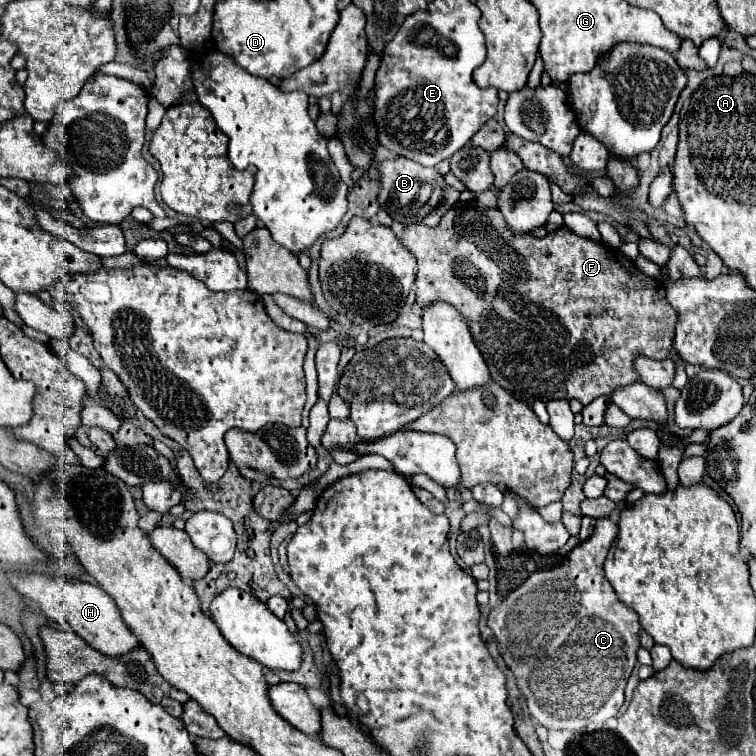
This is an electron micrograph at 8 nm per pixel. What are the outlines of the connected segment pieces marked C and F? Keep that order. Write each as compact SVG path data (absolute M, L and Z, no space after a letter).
M598 518L590 538L576 544L560 564L534 572L488 614L488 626L494 632L500 656L516 676L532 718L546 728L594 732L600 730L612 712L618 712L624 704L624 688L640 648L640 624L638 614L620 604L614 588L602 572L602 564L616 536L618 526L610 518Z
M472 200L466 202L466 210L464 210L464 202L458 202L452 210L448 210L440 224L436 228L428 228L422 224L412 224L406 226L404 236L402 236L402 244L416 256L418 260L418 274L416 274L416 298L420 302L420 306L428 306L434 300L444 300L448 304L452 304L454 308L460 310L460 314L464 314L472 336L490 368L490 376L494 382L498 382L502 388L506 388L510 394L514 394L516 398L532 404L536 400L548 402L554 398L564 398L564 400L580 400L584 406L588 406L588 402L592 402L598 396L604 394L612 394L618 388L630 386L634 382L638 382L638 374L634 370L634 360L638 356L646 356L652 360L664 360L670 356L672 350L672 336L674 336L674 326L676 326L676 310L668 304L666 300L666 290L664 284L660 280L654 280L650 276L646 276L644 272L636 270L634 262L630 258L626 258L620 250L614 248L606 248L604 242L596 242L596 240L588 240L582 238L574 232L570 232L566 226L560 226L556 232L546 234L544 238L534 238L530 234L516 234L506 222L504 216L500 216L498 208L488 208L488 206L480 206L480 202Z

